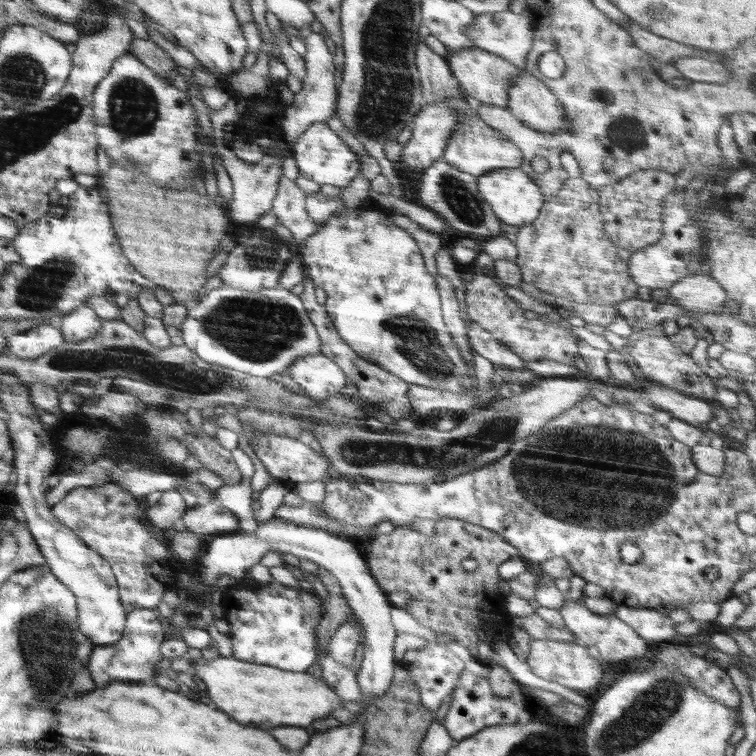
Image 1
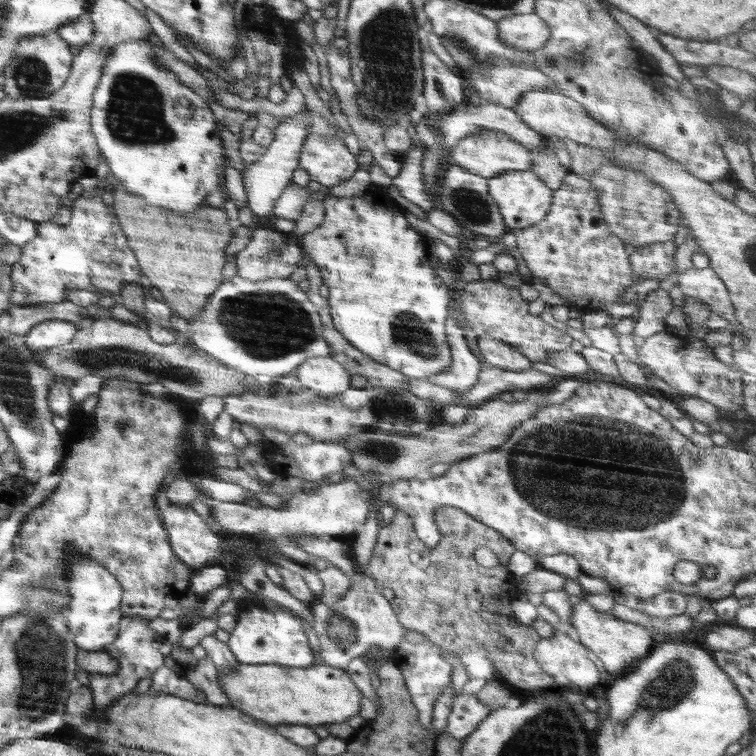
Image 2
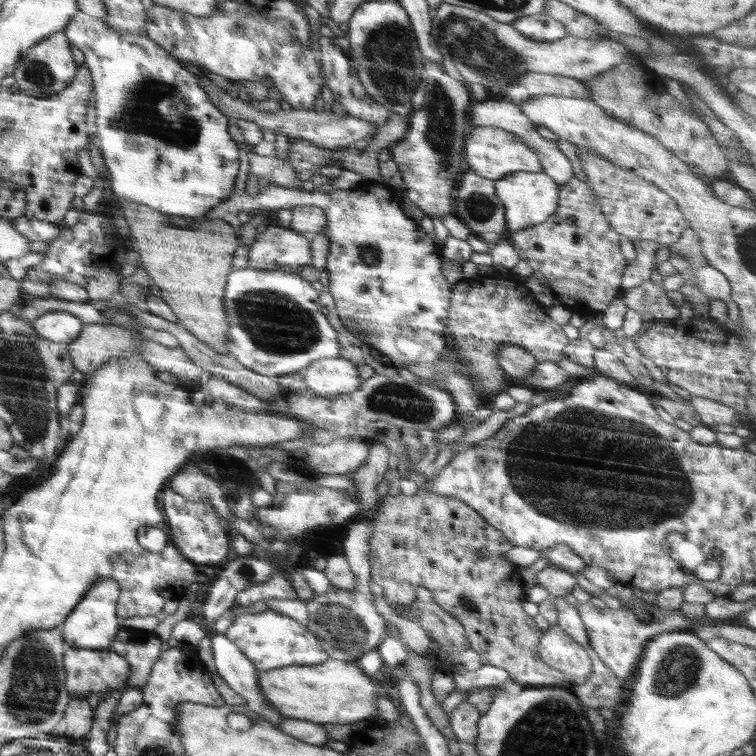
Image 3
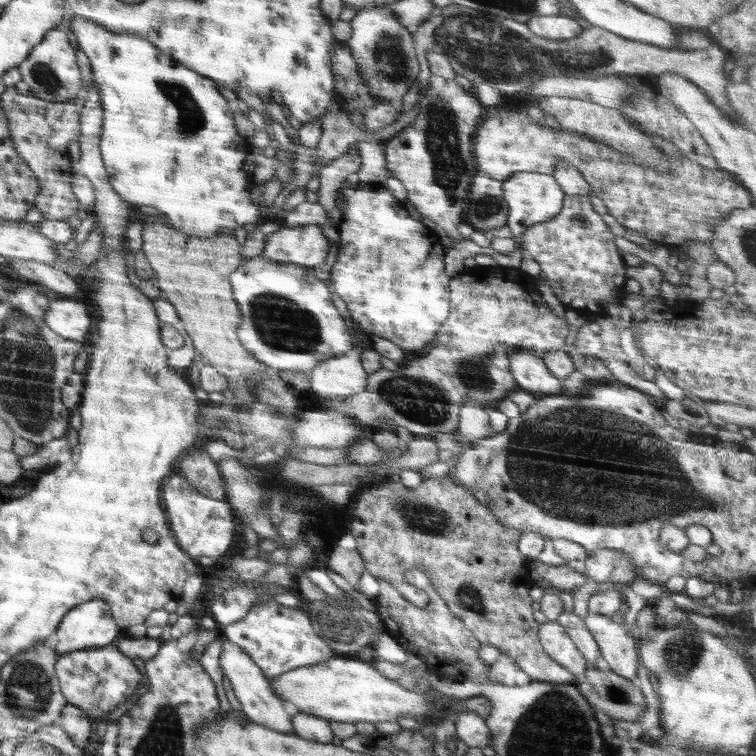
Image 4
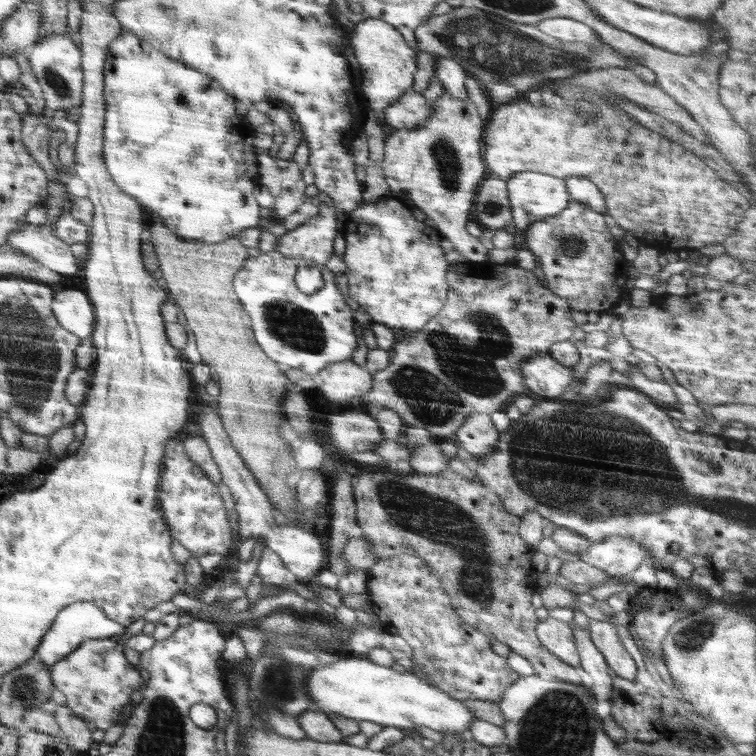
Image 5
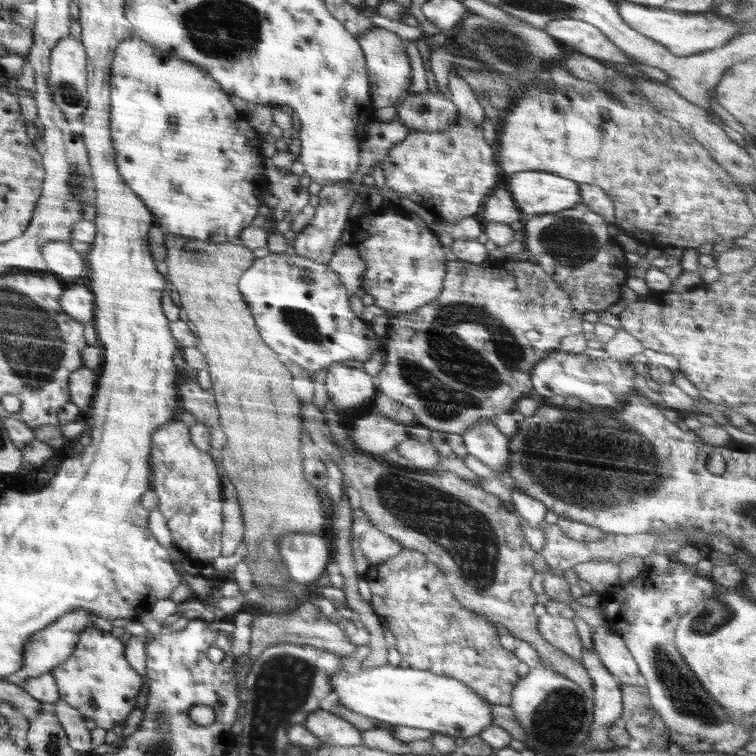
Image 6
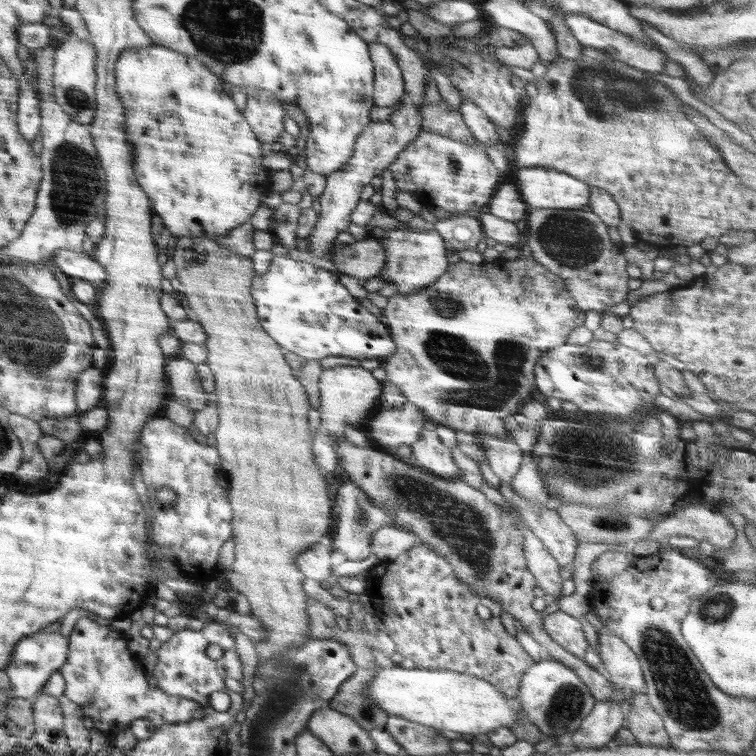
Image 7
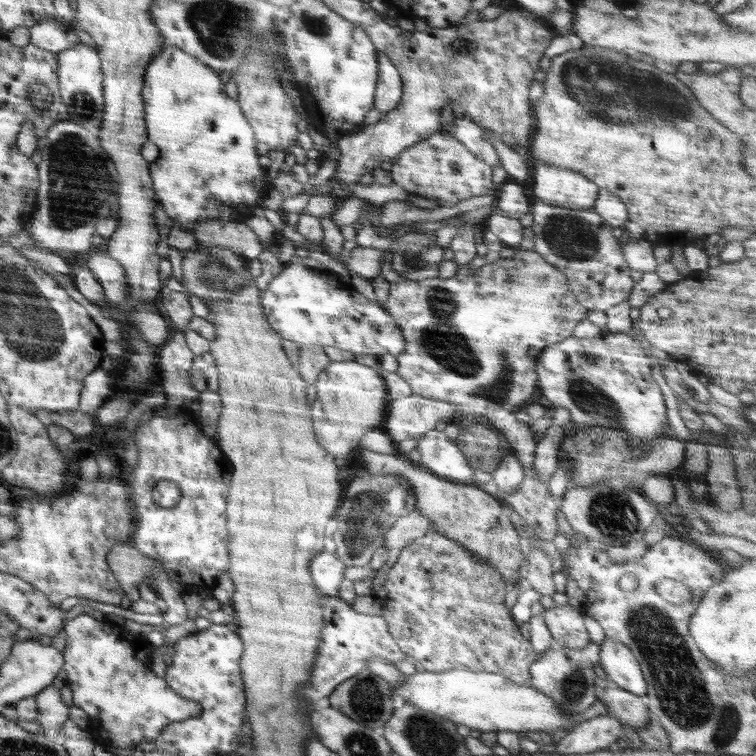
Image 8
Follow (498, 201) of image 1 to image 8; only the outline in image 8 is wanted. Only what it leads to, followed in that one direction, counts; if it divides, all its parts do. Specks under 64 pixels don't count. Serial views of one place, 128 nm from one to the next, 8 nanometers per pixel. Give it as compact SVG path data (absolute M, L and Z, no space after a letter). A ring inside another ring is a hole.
M533 164L529 194L534 199L568 207L592 209L601 188L574 170L548 164Z

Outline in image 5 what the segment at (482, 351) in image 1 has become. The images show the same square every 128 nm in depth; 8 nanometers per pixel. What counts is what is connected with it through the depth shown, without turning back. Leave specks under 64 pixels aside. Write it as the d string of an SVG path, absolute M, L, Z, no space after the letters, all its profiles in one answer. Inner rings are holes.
M543 355L524 360L520 366L524 375L524 386L540 396L556 398L565 392L568 386L578 385L574 382L573 366L562 365L552 355Z

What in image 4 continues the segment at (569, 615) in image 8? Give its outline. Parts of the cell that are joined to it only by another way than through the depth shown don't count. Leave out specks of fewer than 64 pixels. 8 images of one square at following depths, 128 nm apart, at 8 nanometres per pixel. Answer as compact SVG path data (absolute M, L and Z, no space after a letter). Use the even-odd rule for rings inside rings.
M547 620L546 623L539 625L538 636L544 652L553 661L560 663L575 675L586 672L588 669L586 660L557 620Z

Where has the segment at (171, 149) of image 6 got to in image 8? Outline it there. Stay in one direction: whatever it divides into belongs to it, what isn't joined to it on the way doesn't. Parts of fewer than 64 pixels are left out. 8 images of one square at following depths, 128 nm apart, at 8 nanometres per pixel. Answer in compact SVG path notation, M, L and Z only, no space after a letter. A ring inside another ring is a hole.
M168 44L152 58L144 76L142 95L148 140L160 148L160 156L155 161L158 166L152 163L150 168L152 187L157 203L164 205L168 216L192 234L196 221L208 217L234 220L237 206L240 206L240 214L252 215L252 206L257 207L260 199L272 188L259 164L255 132L238 102L225 94L225 84L218 76L194 56Z

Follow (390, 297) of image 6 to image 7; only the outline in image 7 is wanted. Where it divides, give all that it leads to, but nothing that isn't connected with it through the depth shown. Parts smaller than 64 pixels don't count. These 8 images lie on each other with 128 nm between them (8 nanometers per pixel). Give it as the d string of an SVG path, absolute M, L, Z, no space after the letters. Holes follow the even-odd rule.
M396 228L377 239L384 246L385 263L380 274L376 276L381 276L385 284L393 282L397 286L397 293L420 291L430 283L434 283L449 268L445 238L436 229L426 231Z

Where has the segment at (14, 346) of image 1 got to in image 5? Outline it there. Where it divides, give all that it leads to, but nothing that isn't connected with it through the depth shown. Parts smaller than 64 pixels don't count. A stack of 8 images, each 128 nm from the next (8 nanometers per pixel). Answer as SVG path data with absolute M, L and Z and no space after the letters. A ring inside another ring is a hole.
M72 288L56 292L52 301L53 314L64 329L76 334L80 340L91 336L95 315L87 293Z

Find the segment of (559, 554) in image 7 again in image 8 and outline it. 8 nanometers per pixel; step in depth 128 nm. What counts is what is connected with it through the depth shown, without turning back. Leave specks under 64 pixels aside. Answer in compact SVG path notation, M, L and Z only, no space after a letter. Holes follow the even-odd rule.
M517 247L512 258L500 258L484 264L478 270L472 270L469 265L458 266L457 275L451 278L438 276L420 281L410 280L394 272L390 264L392 253L384 251L380 272L390 281L390 292L384 308L396 319L406 341L404 352L396 356L398 375L410 385L412 393L452 403L456 407L452 420L461 420L467 414L478 414L487 417L492 427L506 436L524 468L524 478L514 492L499 495L528 523L536 537L552 542L557 534L558 501L550 493L548 483L540 481L534 469L537 442L532 437L530 424L518 421L514 414L536 388L536 360L547 346L570 337L576 324L586 318L589 311L570 291L568 279L562 271L548 263L533 248L523 250Z

